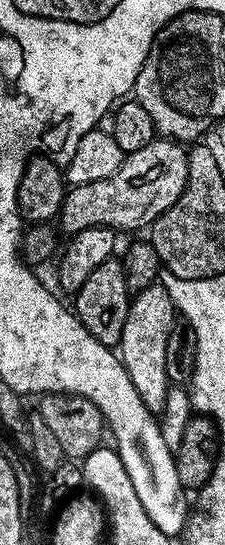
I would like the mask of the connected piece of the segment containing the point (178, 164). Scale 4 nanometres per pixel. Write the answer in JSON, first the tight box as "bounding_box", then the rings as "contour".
{"bounding_box":[60,137,188,237],"contour":[[[154,137],[143,149],[128,152],[111,177],[70,186],[61,206],[60,230],[70,237],[92,227],[109,227],[116,233],[152,227],[160,215],[179,201],[187,183],[188,160],[188,150],[178,140]]]}

